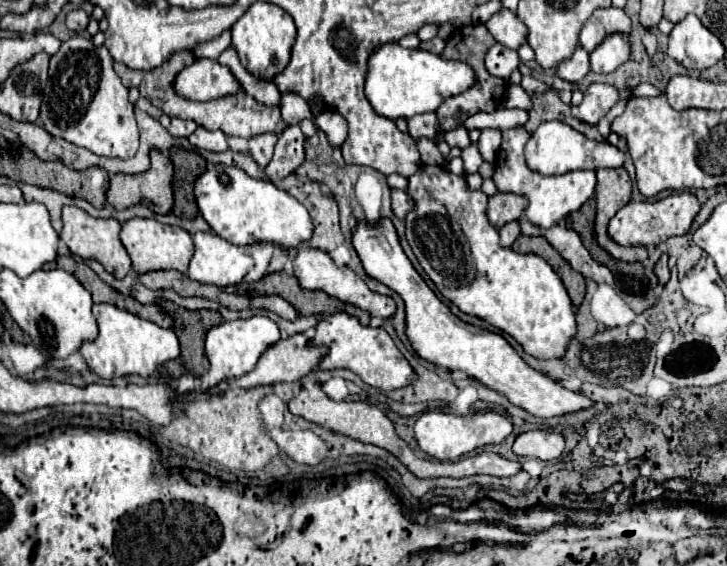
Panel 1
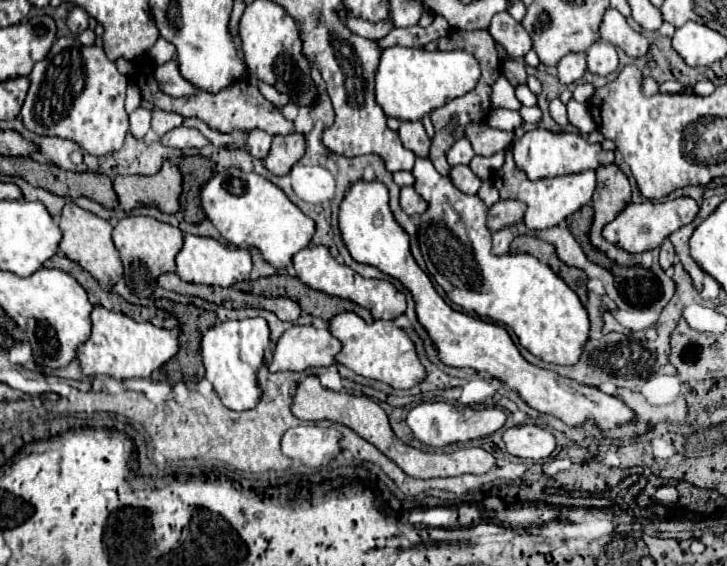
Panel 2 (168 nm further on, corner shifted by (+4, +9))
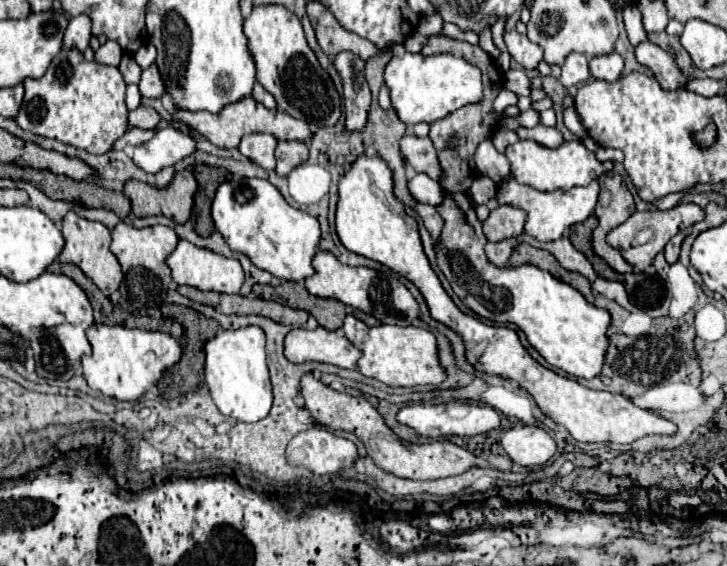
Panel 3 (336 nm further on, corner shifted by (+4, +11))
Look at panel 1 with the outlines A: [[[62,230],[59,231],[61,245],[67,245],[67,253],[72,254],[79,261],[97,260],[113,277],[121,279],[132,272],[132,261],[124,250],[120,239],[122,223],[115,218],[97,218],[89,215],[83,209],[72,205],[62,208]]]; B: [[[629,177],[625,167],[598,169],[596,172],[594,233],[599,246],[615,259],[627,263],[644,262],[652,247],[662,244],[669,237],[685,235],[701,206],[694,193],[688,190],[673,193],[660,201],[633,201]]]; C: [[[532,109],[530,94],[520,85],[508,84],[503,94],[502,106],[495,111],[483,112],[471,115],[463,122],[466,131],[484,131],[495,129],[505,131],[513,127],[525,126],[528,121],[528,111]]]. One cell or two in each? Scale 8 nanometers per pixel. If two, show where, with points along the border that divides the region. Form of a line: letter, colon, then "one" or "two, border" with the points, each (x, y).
A: one
B: two, border (630, 200), (608, 221), (607, 233), (620, 245), (645, 245), (649, 249)
C: two, border (502, 106), (506, 108), (522, 108), (527, 112)

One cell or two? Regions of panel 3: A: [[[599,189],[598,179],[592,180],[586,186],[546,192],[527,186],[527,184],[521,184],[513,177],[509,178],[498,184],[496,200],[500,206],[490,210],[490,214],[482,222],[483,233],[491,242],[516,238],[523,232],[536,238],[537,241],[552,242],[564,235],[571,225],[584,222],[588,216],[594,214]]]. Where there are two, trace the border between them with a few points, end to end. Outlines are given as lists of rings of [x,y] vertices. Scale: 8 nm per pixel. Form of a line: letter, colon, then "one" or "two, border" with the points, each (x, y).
A: two, border (500, 205), (515, 205), (526, 214), (523, 224), (524, 231)

